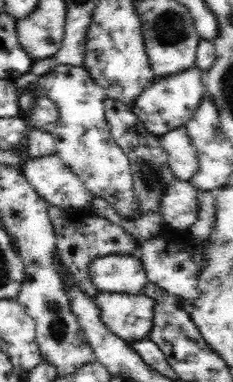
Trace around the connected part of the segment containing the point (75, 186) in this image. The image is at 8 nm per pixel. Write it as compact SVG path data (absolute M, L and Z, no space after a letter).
M55 154L26 158L26 162L20 167L32 188L49 205L90 208L93 194L82 179Z

